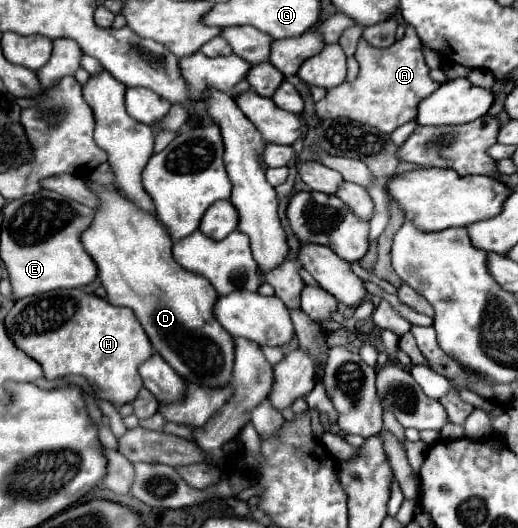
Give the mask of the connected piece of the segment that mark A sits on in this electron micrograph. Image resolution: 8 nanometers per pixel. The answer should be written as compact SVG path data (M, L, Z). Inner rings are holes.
M407 26L405 36L391 44L389 48L375 48L361 38L357 44L355 58L361 68L359 76L353 82L343 82L331 88L329 94L315 104L317 116L321 118L345 116L361 124L375 126L377 130L389 134L401 124L415 120L419 102L441 86L439 82L429 78L429 68L421 52L421 40L415 28L411 26Z

